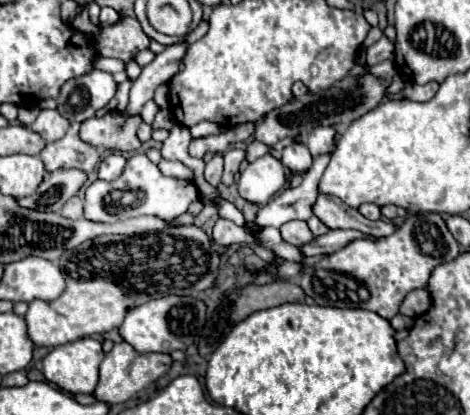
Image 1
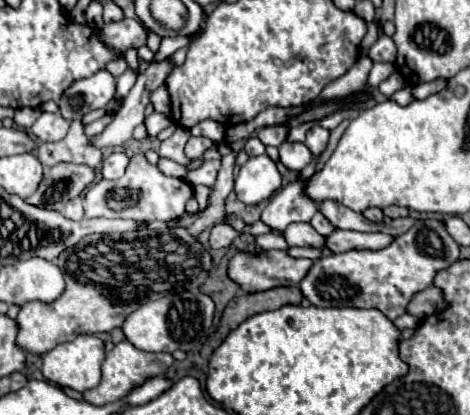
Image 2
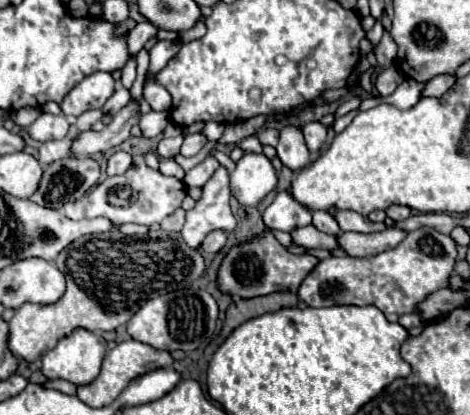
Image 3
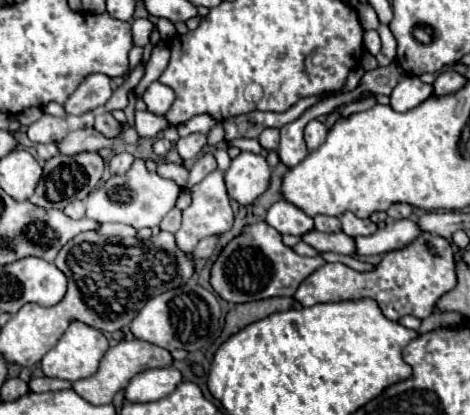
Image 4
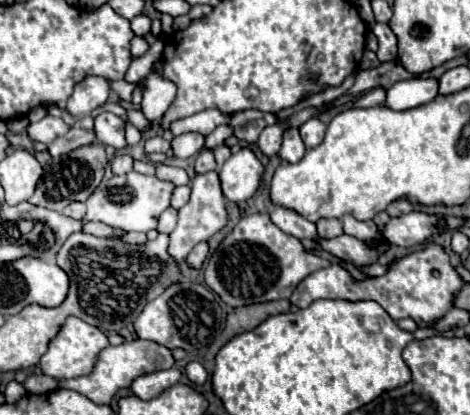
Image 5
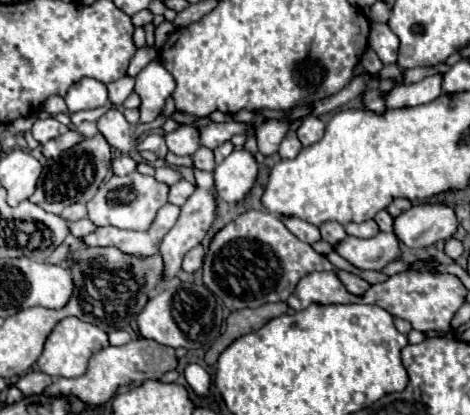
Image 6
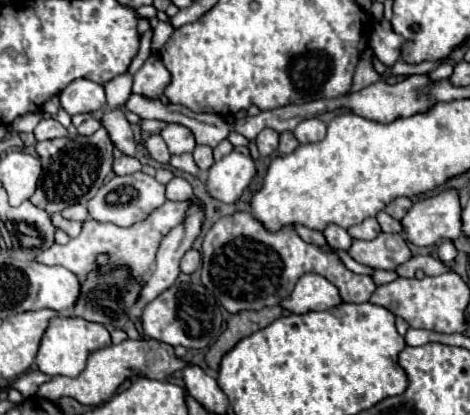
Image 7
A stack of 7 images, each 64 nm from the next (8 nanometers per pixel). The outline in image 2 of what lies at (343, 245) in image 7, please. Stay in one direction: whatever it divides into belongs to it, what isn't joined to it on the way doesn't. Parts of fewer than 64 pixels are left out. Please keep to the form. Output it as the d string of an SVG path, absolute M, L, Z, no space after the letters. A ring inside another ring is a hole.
M320 210L316 212L316 216L312 218L312 222L310 222L310 224L312 224L320 234L324 234L324 236L330 236L330 234L334 232L334 226L326 220L326 216L324 216Z

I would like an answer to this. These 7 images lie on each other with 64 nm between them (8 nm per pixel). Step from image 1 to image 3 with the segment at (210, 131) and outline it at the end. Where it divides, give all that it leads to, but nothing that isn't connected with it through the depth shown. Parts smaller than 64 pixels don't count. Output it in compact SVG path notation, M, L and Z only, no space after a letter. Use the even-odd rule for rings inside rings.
M208 122L204 126L204 136L210 140L210 142L218 142L222 138L222 132L224 132L224 126L218 124L218 122Z

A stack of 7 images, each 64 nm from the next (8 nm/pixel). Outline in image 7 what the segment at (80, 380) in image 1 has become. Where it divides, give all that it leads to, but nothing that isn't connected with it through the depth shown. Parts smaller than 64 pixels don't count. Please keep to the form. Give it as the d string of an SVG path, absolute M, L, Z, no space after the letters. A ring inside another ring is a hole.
M54 316L48 322L48 328L42 336L40 348L38 348L38 356L36 356L36 364L44 374L50 376L78 376L84 366L86 366L86 358L100 348L110 346L110 332L106 330L104 324L96 324L96 322L88 322L84 318L78 316Z

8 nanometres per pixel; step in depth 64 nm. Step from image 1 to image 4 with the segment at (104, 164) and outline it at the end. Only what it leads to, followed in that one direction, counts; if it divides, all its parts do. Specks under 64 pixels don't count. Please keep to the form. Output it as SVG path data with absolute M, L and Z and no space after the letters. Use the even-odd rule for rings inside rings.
M128 152L114 154L112 160L110 160L110 172L112 172L112 174L124 174L124 172L128 172L128 168L132 166L132 162L134 162L134 156L128 154Z

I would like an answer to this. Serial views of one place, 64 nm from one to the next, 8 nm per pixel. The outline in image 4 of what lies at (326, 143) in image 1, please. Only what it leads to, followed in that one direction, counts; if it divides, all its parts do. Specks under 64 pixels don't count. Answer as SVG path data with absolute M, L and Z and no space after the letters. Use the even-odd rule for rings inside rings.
M310 120L304 128L304 140L306 140L308 150L310 152L316 150L326 140L326 134L328 134L328 128L320 120Z

